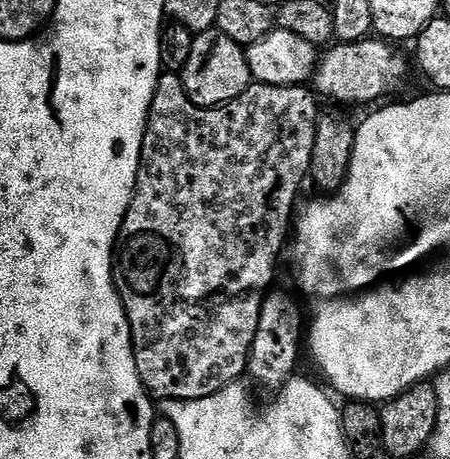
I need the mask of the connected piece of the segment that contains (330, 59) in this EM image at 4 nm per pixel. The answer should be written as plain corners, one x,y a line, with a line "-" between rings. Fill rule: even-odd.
365,40
336,44
316,64
314,90
317,95
325,94
336,102
349,102
352,106
364,106
384,98
404,78
408,66
395,45
384,40
-
396,49
396,50
395,50
-
332,50
332,51
331,51

